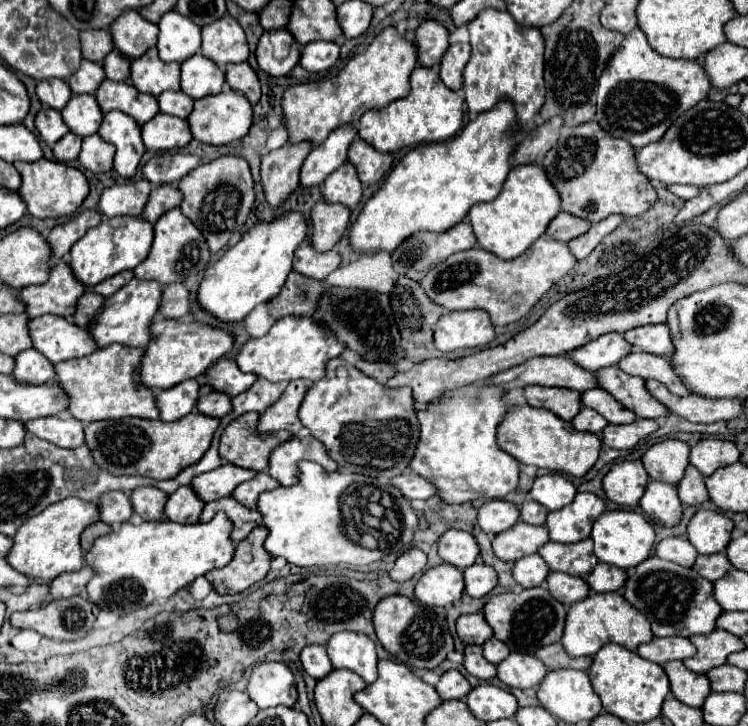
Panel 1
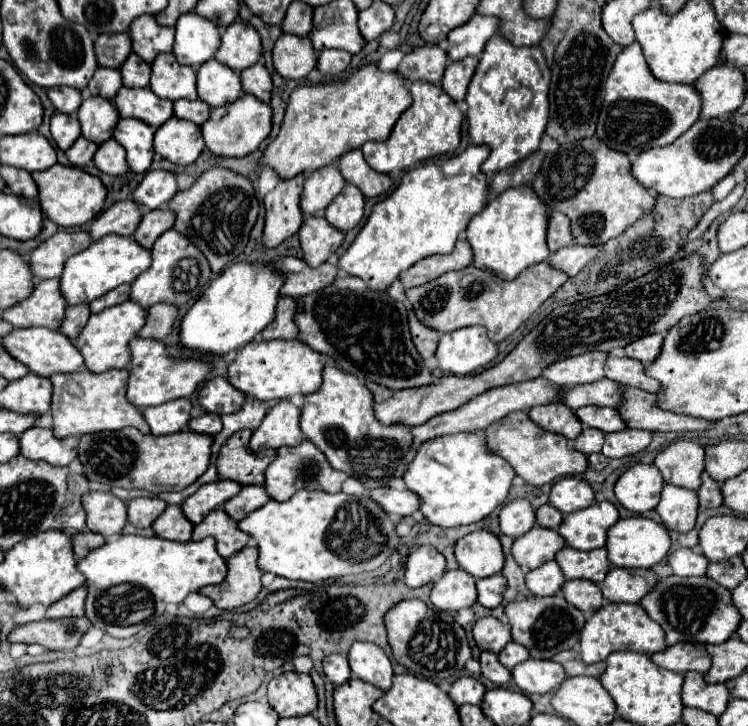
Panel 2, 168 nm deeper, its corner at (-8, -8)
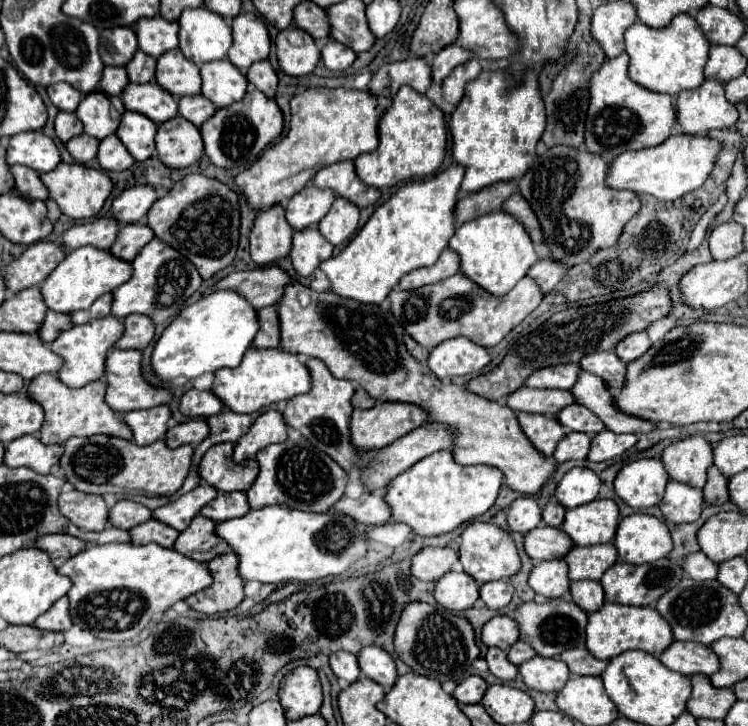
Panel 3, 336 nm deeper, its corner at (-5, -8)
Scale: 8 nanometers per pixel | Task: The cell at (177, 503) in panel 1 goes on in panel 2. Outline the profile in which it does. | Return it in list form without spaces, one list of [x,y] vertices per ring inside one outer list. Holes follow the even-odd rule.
[[[170,505],[166,507],[166,511],[152,523],[154,535],[164,537],[164,539],[172,539],[172,541],[188,541],[192,537],[192,523],[184,517],[184,513],[180,511],[178,505]]]

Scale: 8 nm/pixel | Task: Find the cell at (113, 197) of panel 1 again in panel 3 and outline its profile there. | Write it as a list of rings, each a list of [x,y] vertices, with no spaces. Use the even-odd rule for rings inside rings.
[[[101,217],[83,225],[75,225],[69,231],[63,233],[63,243],[67,249],[79,249],[85,245],[93,245],[99,249],[109,249],[115,239],[117,233],[121,229],[121,223],[113,221],[113,217]]]

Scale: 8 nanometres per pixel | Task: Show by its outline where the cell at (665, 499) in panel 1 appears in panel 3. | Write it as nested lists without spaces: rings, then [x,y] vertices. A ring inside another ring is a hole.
[[[669,481],[665,495],[659,503],[661,513],[667,523],[691,523],[691,521],[673,521],[673,519],[699,519],[703,505],[701,489],[693,489],[689,485],[681,485],[677,481]]]

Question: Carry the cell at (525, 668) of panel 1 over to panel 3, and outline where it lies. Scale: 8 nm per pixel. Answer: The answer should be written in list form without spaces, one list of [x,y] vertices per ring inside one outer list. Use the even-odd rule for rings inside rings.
[[[535,655],[519,665],[523,683],[537,691],[559,691],[569,679],[569,669],[561,659],[547,659]]]

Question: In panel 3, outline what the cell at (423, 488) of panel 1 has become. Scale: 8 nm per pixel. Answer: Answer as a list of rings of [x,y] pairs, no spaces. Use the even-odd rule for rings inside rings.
[[[367,493],[359,499],[349,499],[349,497],[341,497],[333,511],[337,513],[345,513],[349,517],[353,517],[355,521],[361,521],[363,525],[383,525],[391,519],[391,507],[385,501],[385,497],[375,495],[375,493]]]

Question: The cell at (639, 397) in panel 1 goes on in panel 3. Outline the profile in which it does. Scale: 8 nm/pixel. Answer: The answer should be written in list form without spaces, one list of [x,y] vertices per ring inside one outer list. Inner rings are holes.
[[[521,387],[515,393],[511,393],[505,403],[515,411],[527,411],[527,413],[541,413],[547,417],[555,417],[565,405],[573,405],[575,397],[571,391],[563,389],[531,389]]]

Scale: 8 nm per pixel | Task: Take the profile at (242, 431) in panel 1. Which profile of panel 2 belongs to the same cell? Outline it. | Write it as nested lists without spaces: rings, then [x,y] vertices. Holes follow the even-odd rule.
[[[250,429],[234,433],[220,449],[220,455],[216,459],[216,469],[222,479],[236,481],[240,485],[262,485],[264,483],[264,471],[270,463],[268,457],[256,455],[250,451]]]

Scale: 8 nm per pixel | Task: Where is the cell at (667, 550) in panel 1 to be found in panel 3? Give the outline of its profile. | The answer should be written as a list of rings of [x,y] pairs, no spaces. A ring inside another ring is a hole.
[[[689,553],[683,561],[683,571],[687,577],[705,581],[705,579],[715,579],[717,577],[717,565],[705,557],[705,553]]]

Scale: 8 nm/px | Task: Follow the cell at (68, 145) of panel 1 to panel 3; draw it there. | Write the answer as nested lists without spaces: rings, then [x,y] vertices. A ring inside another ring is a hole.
[[[77,135],[73,137],[71,141],[67,141],[67,151],[71,153],[71,157],[77,161],[77,163],[89,163],[95,155],[97,155],[97,147],[99,147],[99,141],[89,137],[89,135]]]

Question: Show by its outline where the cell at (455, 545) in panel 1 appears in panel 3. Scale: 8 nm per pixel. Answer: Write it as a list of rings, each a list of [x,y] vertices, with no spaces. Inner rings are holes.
[[[475,521],[475,523],[467,525],[465,531],[461,533],[459,561],[463,563],[465,573],[471,575],[479,583],[487,583],[487,581],[495,581],[495,579],[511,577],[521,567],[521,559],[517,555],[517,547],[515,547],[513,539],[509,537],[509,533],[503,531],[503,529],[499,529],[497,525],[481,523],[481,521]]]

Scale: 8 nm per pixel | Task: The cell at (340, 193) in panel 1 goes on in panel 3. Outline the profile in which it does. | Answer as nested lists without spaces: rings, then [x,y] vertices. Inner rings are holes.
[[[337,197],[329,213],[319,221],[319,231],[333,245],[341,245],[357,231],[357,223],[359,223],[359,207],[349,205],[349,201]]]

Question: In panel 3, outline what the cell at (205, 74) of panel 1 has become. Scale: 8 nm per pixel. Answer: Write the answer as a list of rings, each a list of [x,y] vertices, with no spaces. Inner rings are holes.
[[[227,59],[205,63],[201,67],[201,79],[203,79],[201,87],[203,97],[215,103],[217,107],[241,101],[241,97],[247,91],[245,75]]]

